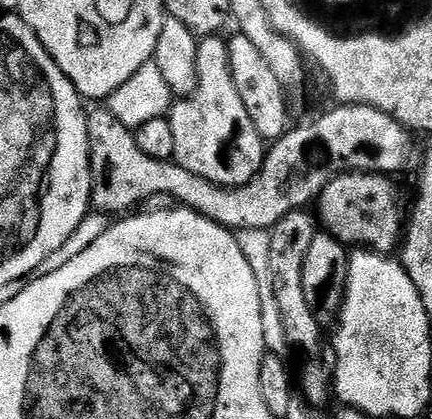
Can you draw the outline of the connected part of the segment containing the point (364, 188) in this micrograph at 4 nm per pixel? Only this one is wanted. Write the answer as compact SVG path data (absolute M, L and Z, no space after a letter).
M347 171L337 174L324 186L316 202L316 217L321 228L347 247L365 247L376 253L393 254L404 236L402 197L394 181L393 176L384 173Z

